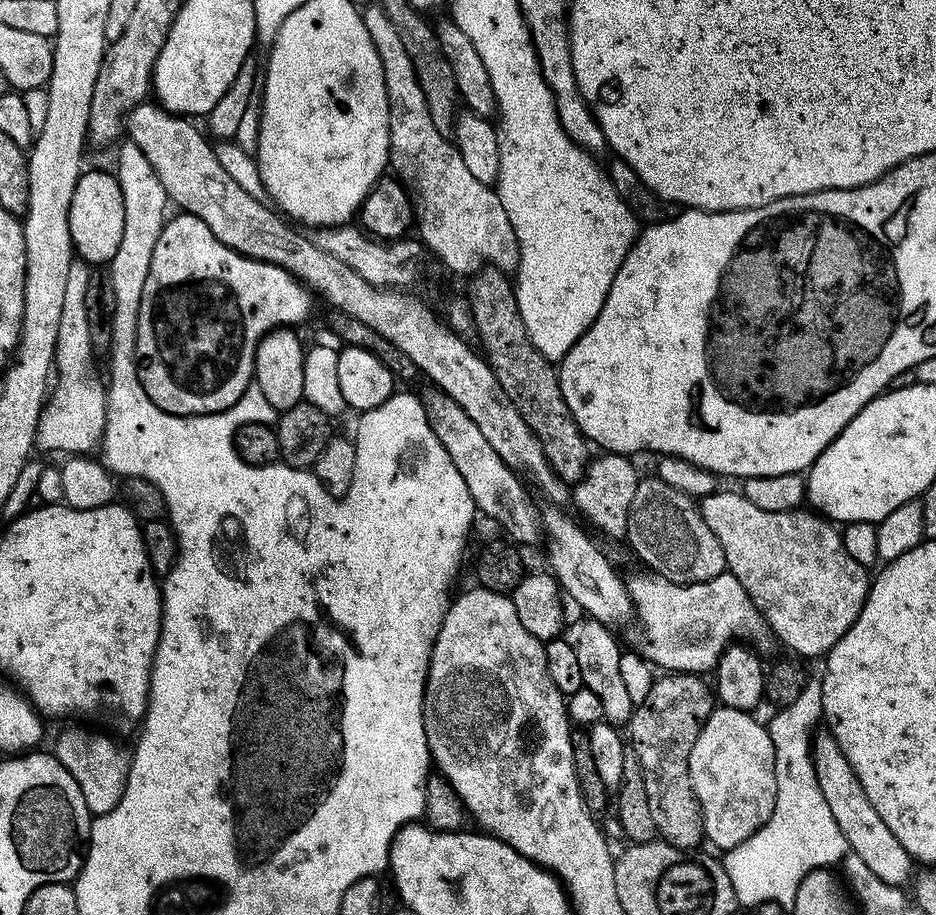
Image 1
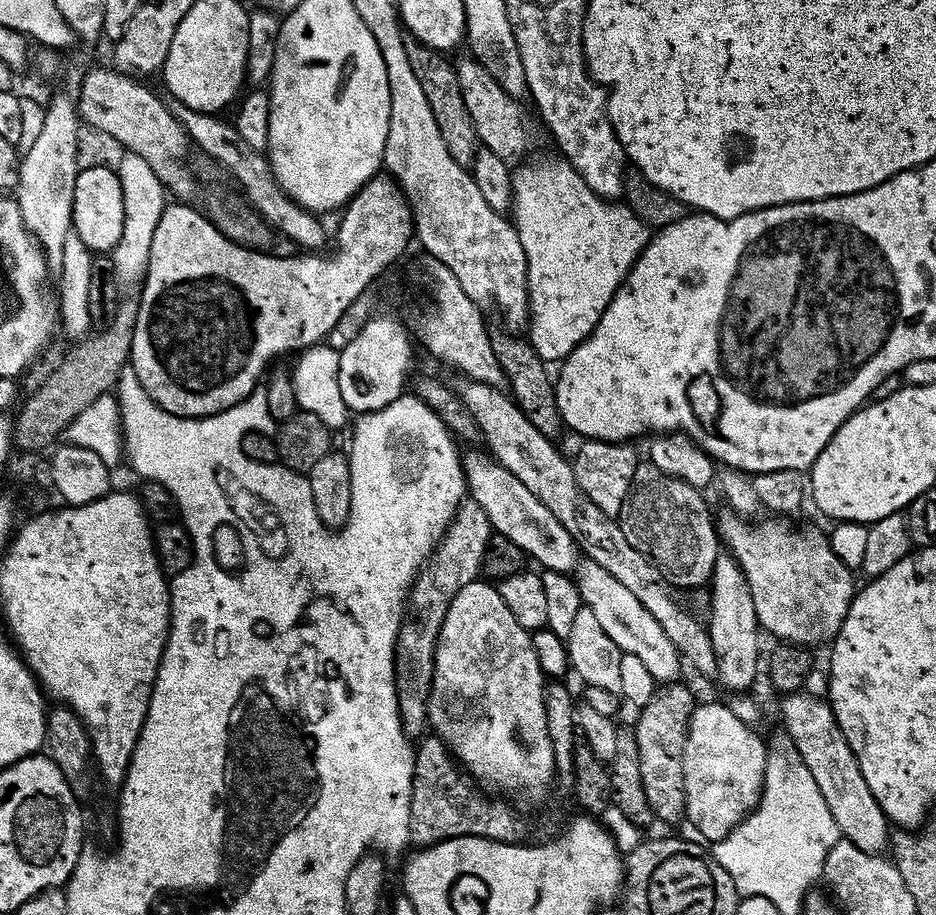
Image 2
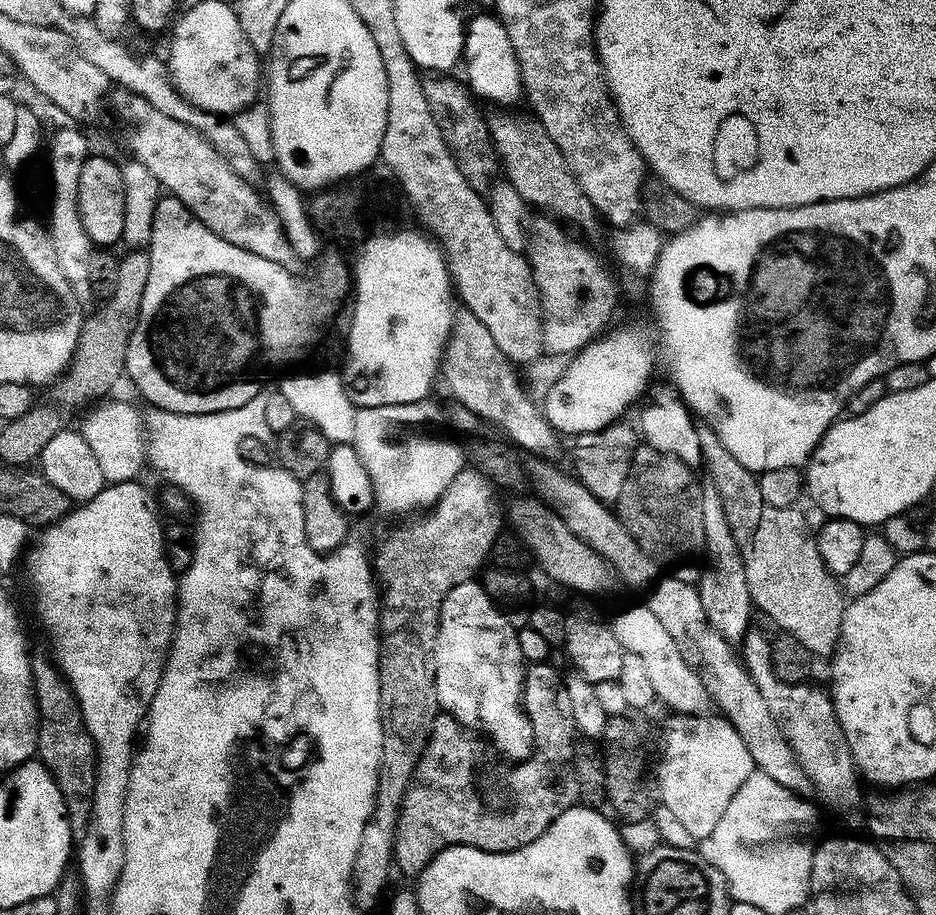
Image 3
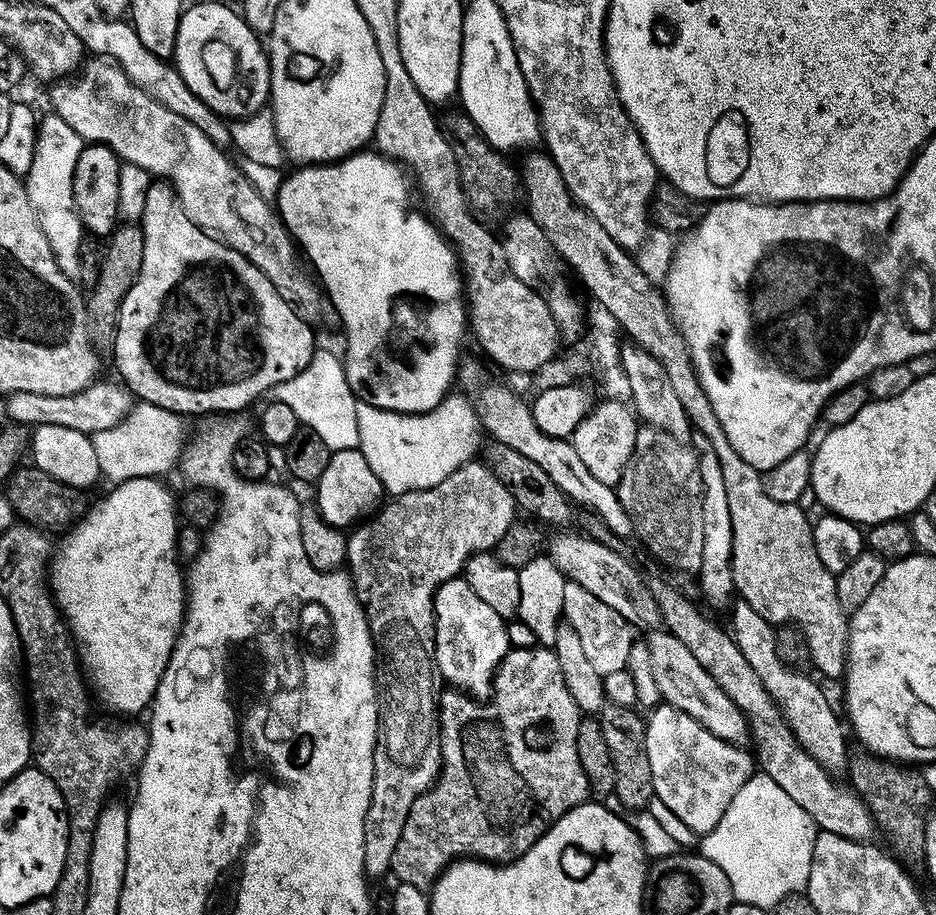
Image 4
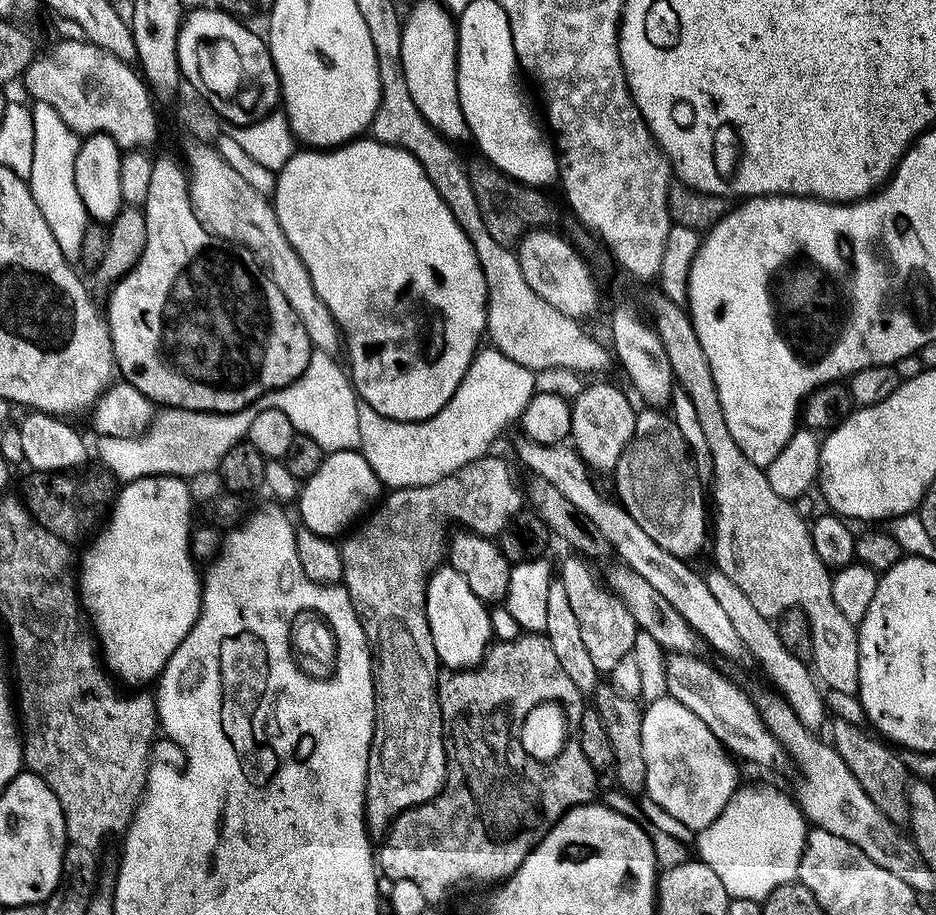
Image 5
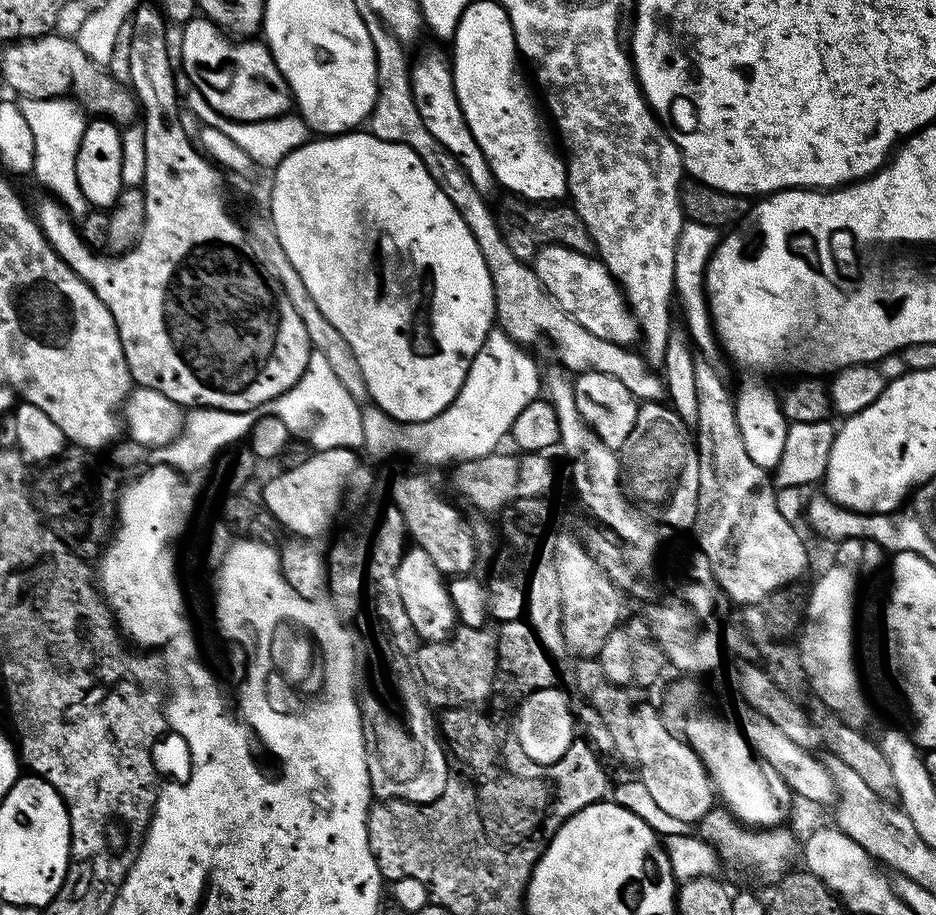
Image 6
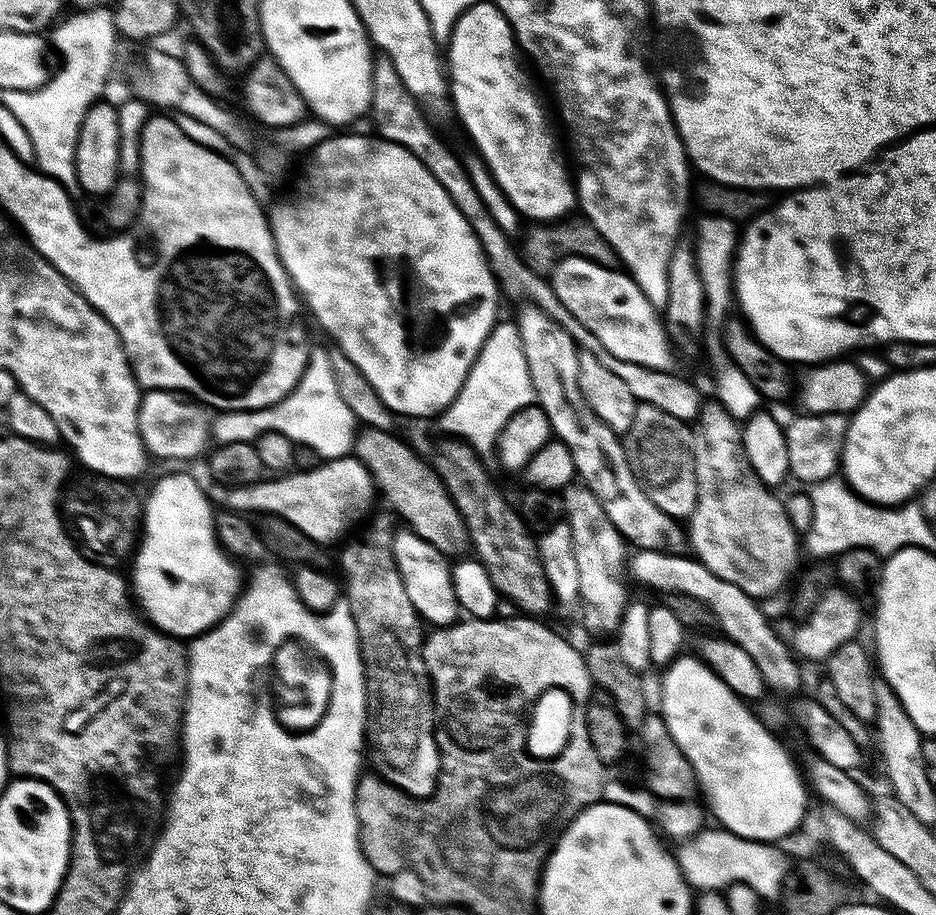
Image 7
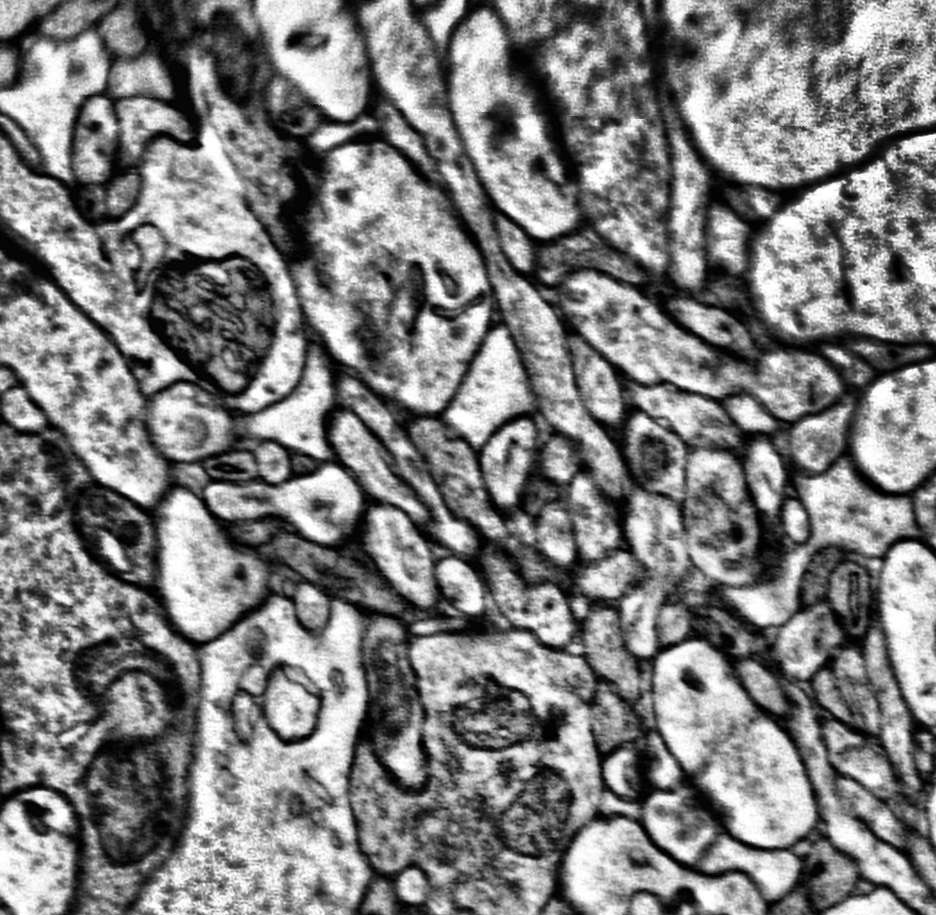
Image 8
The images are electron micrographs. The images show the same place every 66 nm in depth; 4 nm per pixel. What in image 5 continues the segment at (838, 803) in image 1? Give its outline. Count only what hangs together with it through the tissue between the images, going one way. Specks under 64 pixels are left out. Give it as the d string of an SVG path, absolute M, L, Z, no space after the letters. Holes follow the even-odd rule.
M712 570L712 573L707 573L706 579L710 586L710 594L714 594L722 610L726 610L726 615L730 618L738 638L742 638L742 642L748 648L749 657L764 667L765 674L776 683L775 691L798 714L802 726L813 730L820 730L822 726L824 728L826 718L824 722L824 700L820 697L822 688L814 679L813 669L805 661L790 654L786 646L782 646L782 638L778 638L775 623L769 617L758 614L758 610L754 610L754 602L750 602L750 598L746 598L746 594L742 594L742 590L738 590L738 586L734 586L734 582L726 578L726 574Z

